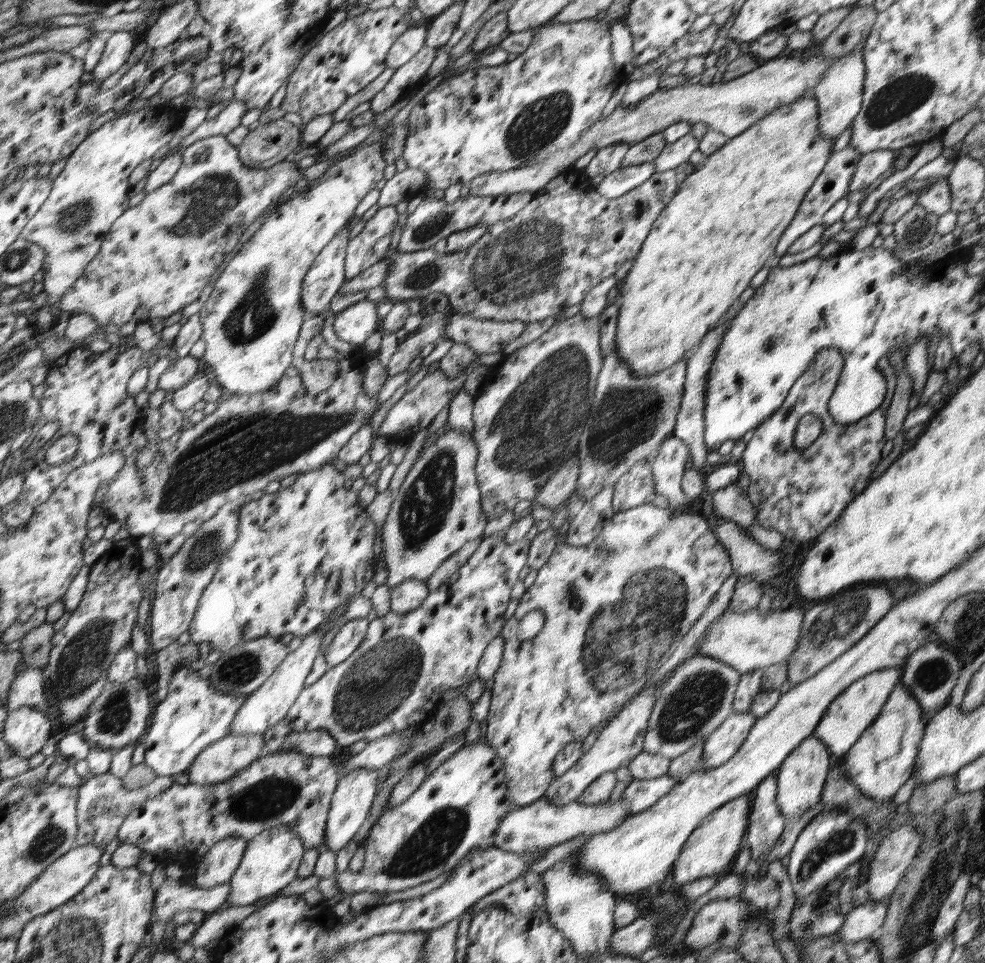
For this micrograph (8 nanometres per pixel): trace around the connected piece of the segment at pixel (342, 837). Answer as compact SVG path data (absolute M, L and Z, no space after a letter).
M368 768L354 770L337 780L337 789L331 798L331 807L326 823L325 846L327 849L330 851L340 850L358 832L368 816L370 806L372 806L372 800L376 794L376 782L378 782L376 770Z

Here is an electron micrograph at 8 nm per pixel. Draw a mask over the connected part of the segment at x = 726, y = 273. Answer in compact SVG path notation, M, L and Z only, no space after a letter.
M809 91L809 93L797 98L795 102L778 107L777 110L772 111L764 119L758 120L752 127L747 128L741 135L729 139L719 150L704 158L705 161L680 184L676 195L660 212L660 216L654 222L652 231L644 239L640 252L634 259L632 268L622 280L624 283L622 286L622 306L620 306L617 318L615 346L617 346L617 355L622 362L625 362L630 367L632 374L652 376L662 370L666 370L666 368L670 368L673 364L678 363L690 348L694 348L714 324L718 324L718 320L728 312L732 302L736 302L736 298L750 286L752 276L764 266L766 258L774 252L774 248L776 248L780 236L783 236L786 226L796 216L800 202L804 200L806 192L814 186L816 178L820 176L824 166L828 163L836 139L836 136L822 138L819 135L818 101Z

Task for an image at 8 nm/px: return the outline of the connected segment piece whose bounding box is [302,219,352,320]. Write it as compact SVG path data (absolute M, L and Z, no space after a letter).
M351 220L346 223L340 234L334 236L328 246L324 247L318 256L313 260L312 266L302 279L302 309L305 314L305 320L311 319L313 316L324 313L326 306L330 304L330 300L336 296L338 288L344 282L344 254L346 252L346 244L350 240L351 230L349 225Z

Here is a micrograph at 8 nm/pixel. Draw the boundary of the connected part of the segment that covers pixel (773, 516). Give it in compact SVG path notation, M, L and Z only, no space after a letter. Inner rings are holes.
M838 348L822 349L808 370L796 379L780 408L754 429L739 465L750 477L747 497L756 511L755 522L783 534L798 544L817 538L840 518L842 511L864 492L868 478L880 462L884 446L886 408L894 394L894 370L886 356L877 364L885 376L887 393L881 405L853 423L838 424L829 413L829 399L837 387L844 366ZM805 414L817 414L822 421L821 436L804 450L796 448L794 432Z

